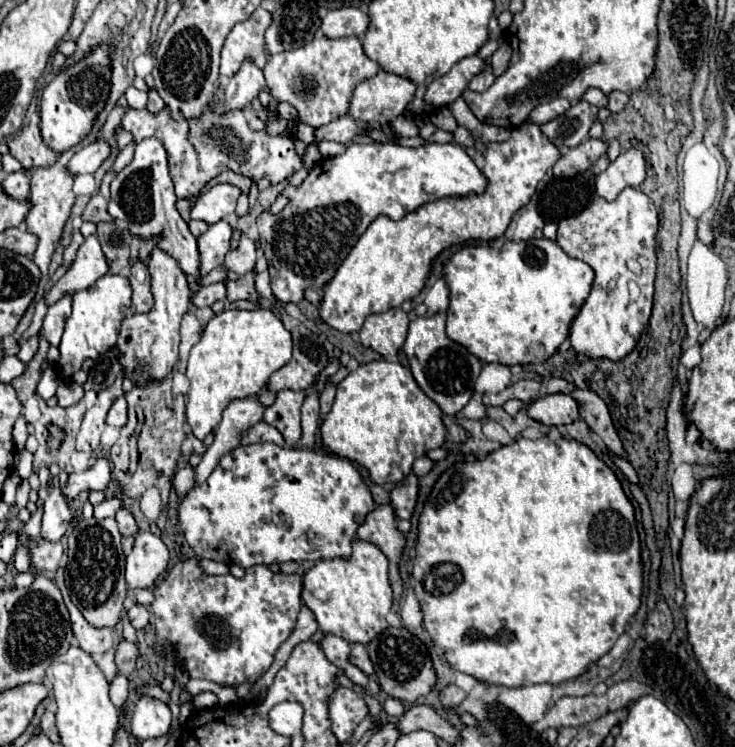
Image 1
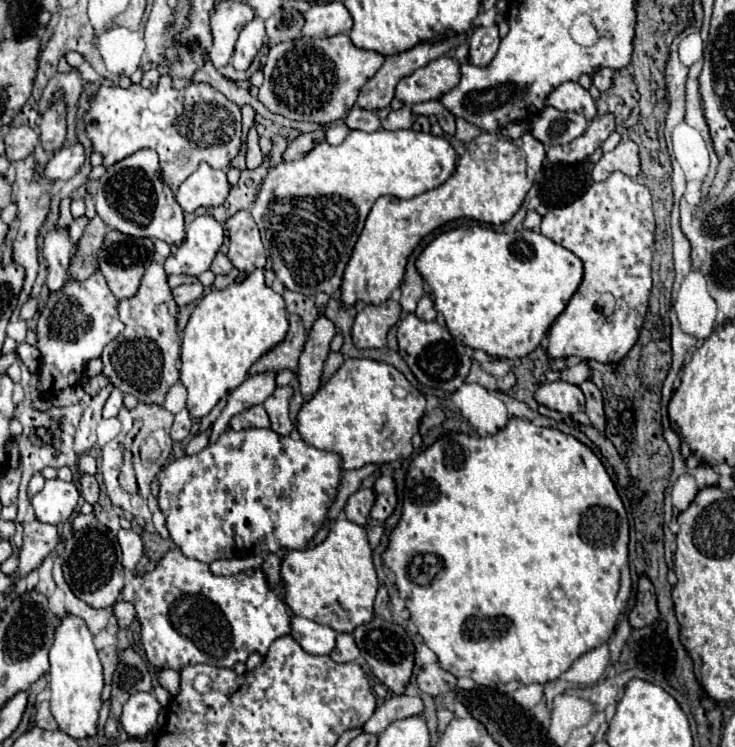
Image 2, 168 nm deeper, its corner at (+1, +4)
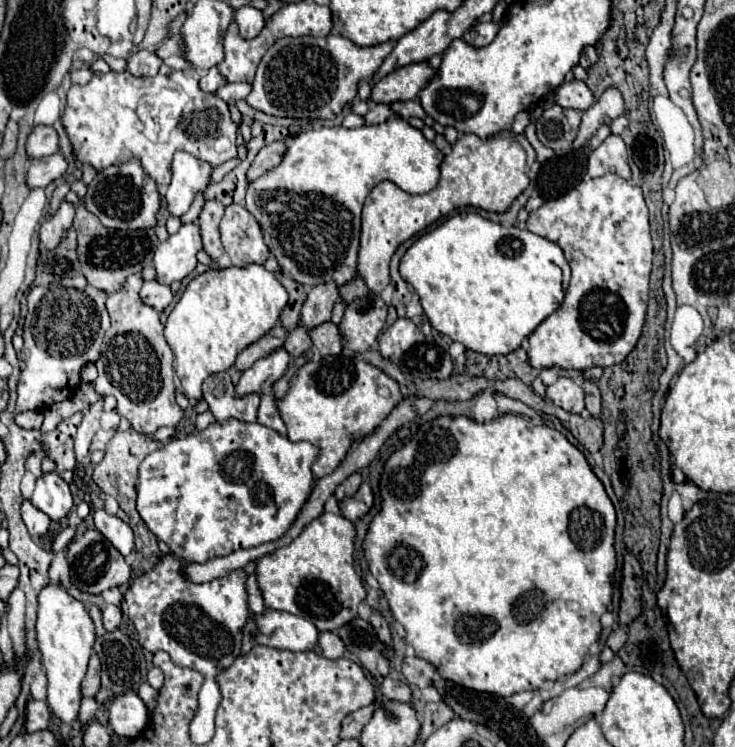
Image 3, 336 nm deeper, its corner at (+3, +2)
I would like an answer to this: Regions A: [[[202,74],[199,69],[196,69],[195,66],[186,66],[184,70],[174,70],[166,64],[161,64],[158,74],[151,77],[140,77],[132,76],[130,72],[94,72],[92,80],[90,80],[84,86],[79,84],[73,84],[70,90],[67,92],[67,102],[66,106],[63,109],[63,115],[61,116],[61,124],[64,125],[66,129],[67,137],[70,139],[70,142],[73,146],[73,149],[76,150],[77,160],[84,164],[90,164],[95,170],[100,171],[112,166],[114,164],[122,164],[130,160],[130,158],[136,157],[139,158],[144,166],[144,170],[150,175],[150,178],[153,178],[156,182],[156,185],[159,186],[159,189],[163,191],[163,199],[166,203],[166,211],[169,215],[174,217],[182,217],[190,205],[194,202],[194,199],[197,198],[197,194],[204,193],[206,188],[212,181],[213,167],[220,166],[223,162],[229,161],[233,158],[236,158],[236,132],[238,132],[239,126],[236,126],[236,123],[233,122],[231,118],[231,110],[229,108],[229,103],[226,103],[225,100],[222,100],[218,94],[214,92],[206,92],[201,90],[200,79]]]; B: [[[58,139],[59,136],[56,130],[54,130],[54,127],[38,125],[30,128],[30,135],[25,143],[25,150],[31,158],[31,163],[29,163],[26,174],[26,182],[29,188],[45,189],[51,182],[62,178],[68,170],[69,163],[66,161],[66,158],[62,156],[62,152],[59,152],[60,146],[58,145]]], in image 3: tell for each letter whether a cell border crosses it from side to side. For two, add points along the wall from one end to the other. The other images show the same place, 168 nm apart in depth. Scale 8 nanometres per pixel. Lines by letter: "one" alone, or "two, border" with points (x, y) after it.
A: two, border (213, 166), (190, 153), (178, 151), (171, 161), (170, 180), (162, 190)
B: two, border (58, 152), (44, 155), (31, 159)

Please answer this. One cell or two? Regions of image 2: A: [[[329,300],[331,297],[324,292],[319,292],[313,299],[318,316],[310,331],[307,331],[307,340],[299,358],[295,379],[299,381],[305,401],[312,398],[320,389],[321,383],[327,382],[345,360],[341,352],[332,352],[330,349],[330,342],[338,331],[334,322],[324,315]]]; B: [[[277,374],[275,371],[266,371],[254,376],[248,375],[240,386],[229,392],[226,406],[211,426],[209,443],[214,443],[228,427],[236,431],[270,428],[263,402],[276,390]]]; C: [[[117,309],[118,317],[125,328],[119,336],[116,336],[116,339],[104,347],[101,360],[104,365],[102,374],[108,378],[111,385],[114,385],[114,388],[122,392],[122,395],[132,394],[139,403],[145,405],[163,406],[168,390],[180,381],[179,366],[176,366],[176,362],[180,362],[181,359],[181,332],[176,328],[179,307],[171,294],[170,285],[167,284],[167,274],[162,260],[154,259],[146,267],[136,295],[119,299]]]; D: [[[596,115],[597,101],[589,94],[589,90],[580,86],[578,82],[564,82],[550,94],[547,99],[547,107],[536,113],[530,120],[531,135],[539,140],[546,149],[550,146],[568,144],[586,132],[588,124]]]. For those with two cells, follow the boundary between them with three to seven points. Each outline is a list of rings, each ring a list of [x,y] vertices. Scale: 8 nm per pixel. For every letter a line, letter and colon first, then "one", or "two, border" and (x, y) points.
A: two, border (330, 350), (322, 364), (320, 374), (322, 381)
B: two, border (262, 405), (256, 403), (236, 413), (229, 420), (229, 426)
C: one
D: two, border (547, 106), (552, 105), (561, 110), (578, 112), (589, 122)

